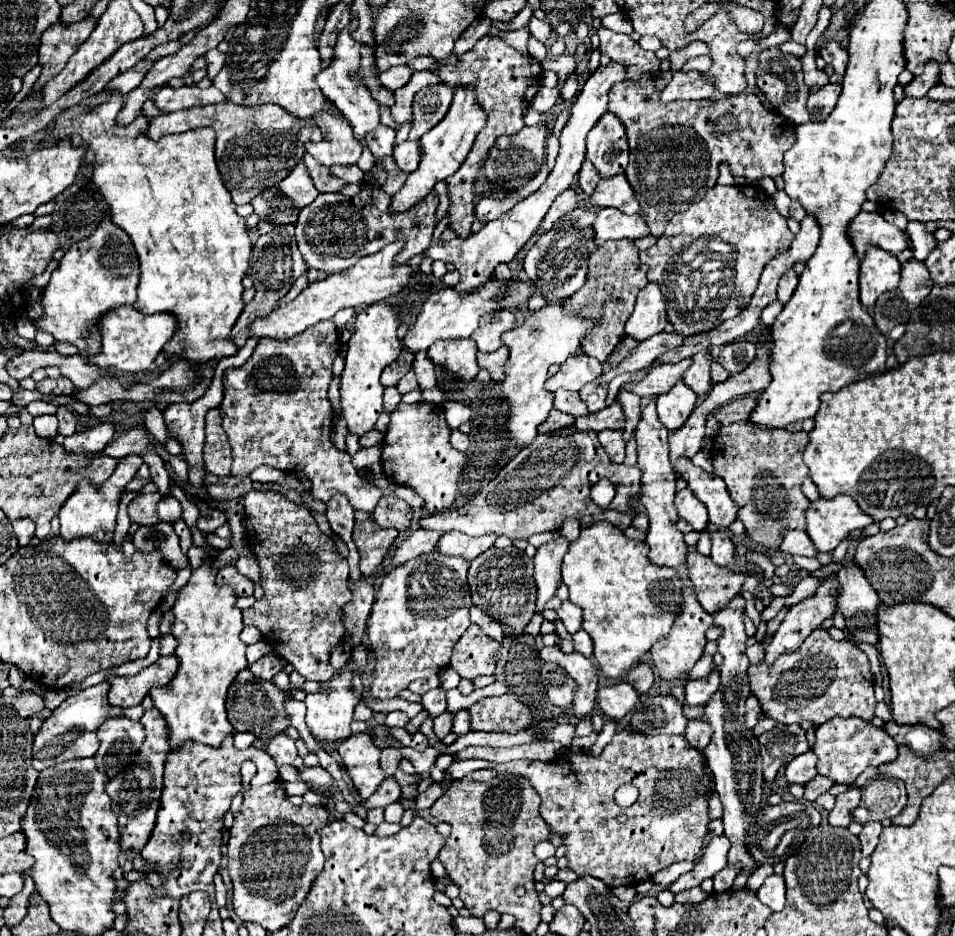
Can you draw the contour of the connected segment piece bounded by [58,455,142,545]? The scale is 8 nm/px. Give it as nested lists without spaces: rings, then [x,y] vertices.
[[[126,455],[124,459],[120,459],[120,463],[116,465],[116,471],[112,473],[112,477],[102,487],[94,487],[88,481],[80,481],[76,493],[72,493],[72,497],[68,497],[68,501],[60,509],[60,515],[58,515],[60,517],[60,537],[64,541],[72,541],[72,539],[80,539],[80,537],[92,537],[94,541],[100,541],[102,545],[112,543],[120,493],[128,485],[128,481],[136,475],[140,463],[142,463],[140,455]]]

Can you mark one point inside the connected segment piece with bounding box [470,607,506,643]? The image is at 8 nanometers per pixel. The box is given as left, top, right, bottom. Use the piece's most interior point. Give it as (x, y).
(492, 628)

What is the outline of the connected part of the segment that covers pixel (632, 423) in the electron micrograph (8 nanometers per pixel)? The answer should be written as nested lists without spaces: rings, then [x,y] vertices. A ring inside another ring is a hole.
[[[620,393],[618,401],[622,403],[624,415],[626,415],[626,427],[624,427],[624,441],[632,437],[632,431],[636,429],[640,421],[640,397],[634,393]]]

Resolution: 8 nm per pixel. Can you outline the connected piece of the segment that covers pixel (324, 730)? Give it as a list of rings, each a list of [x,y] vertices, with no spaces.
[[[348,661],[346,669],[336,679],[326,683],[328,689],[324,693],[306,693],[306,691],[300,691],[300,689],[290,689],[290,695],[294,699],[302,701],[308,707],[306,725],[308,725],[312,737],[318,743],[336,743],[336,741],[344,741],[344,739],[348,739],[352,735],[350,723],[352,723],[352,717],[354,717],[354,707],[358,705],[358,699],[350,691],[352,671],[354,671],[354,665],[352,665],[352,661]]]

